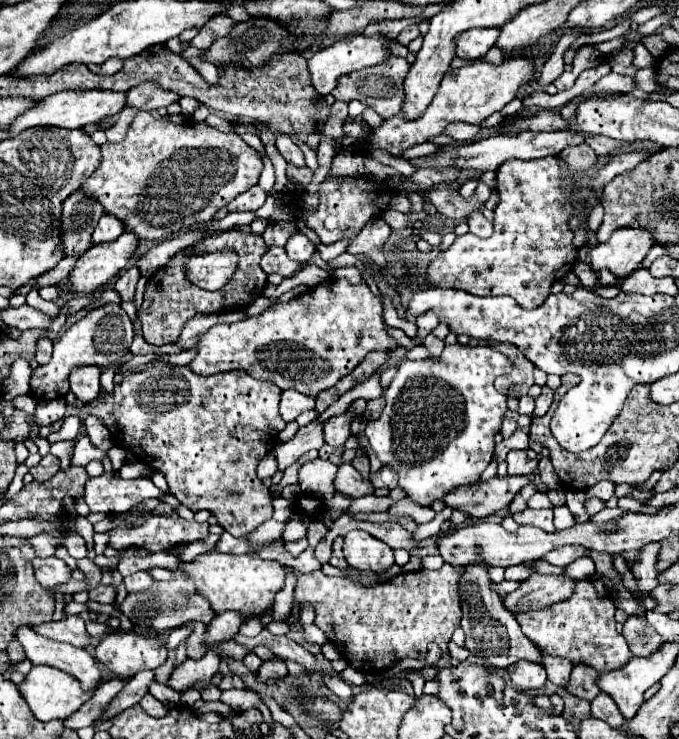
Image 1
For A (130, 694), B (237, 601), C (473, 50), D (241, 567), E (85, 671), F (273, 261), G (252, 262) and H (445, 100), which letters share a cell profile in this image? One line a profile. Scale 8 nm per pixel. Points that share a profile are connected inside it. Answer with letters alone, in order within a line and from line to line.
A
B D
C
E
F
G
H

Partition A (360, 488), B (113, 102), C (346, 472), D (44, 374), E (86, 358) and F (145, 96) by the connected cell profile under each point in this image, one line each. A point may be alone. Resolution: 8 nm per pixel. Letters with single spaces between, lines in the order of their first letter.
A C
B
D E
F

